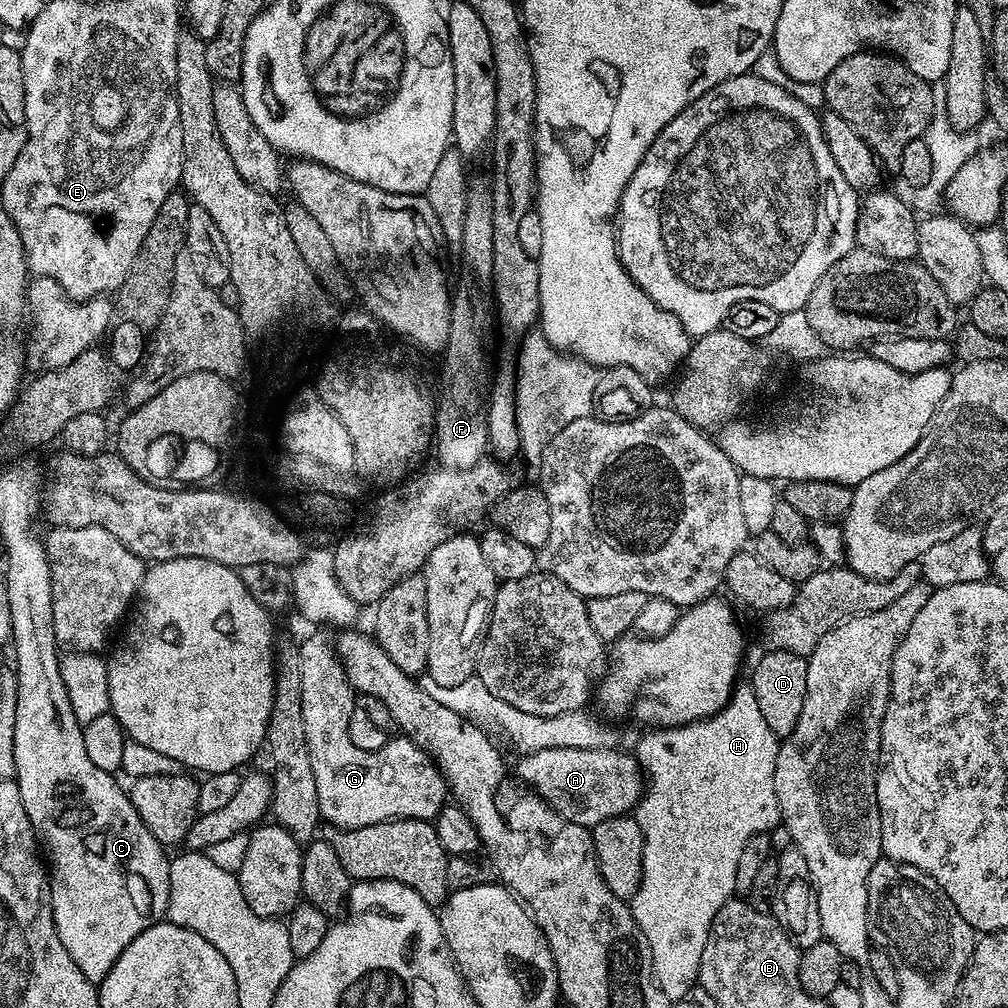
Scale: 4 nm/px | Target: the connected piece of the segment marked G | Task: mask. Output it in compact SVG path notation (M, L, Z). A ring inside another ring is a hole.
M312 630L305 638L304 644L299 645L298 662L298 670L302 672L302 718L306 721L306 742L310 750L310 766L314 766L321 821L343 829L381 824L383 820L435 821L438 813L446 807L450 793L440 768L427 752L403 734L397 735L397 740L396 737L389 739L388 744L377 752L363 752L350 742L350 714L358 707L358 700L351 687L332 688L332 672L341 671L340 658L333 637L324 632L327 631Z

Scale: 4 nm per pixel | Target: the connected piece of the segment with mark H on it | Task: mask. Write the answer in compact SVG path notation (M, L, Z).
M744 682L733 691L727 706L715 716L706 720L695 720L692 724L684 724L681 728L657 728L645 731L645 736L636 744L634 755L646 777L645 792L637 804L634 815L642 830L643 836L643 878L638 894L634 894L630 907L646 942L650 946L652 955L652 969L656 985L666 994L666 998L673 1002L685 999L693 987L698 984L702 950L706 946L706 938L718 910L730 900L736 892L737 870L739 855L750 838L762 832L772 830L779 825L780 807L774 792L774 766L777 765L777 752L780 749L779 737L766 726L766 718L762 718L762 710L758 710L758 698L754 698L751 683Z

